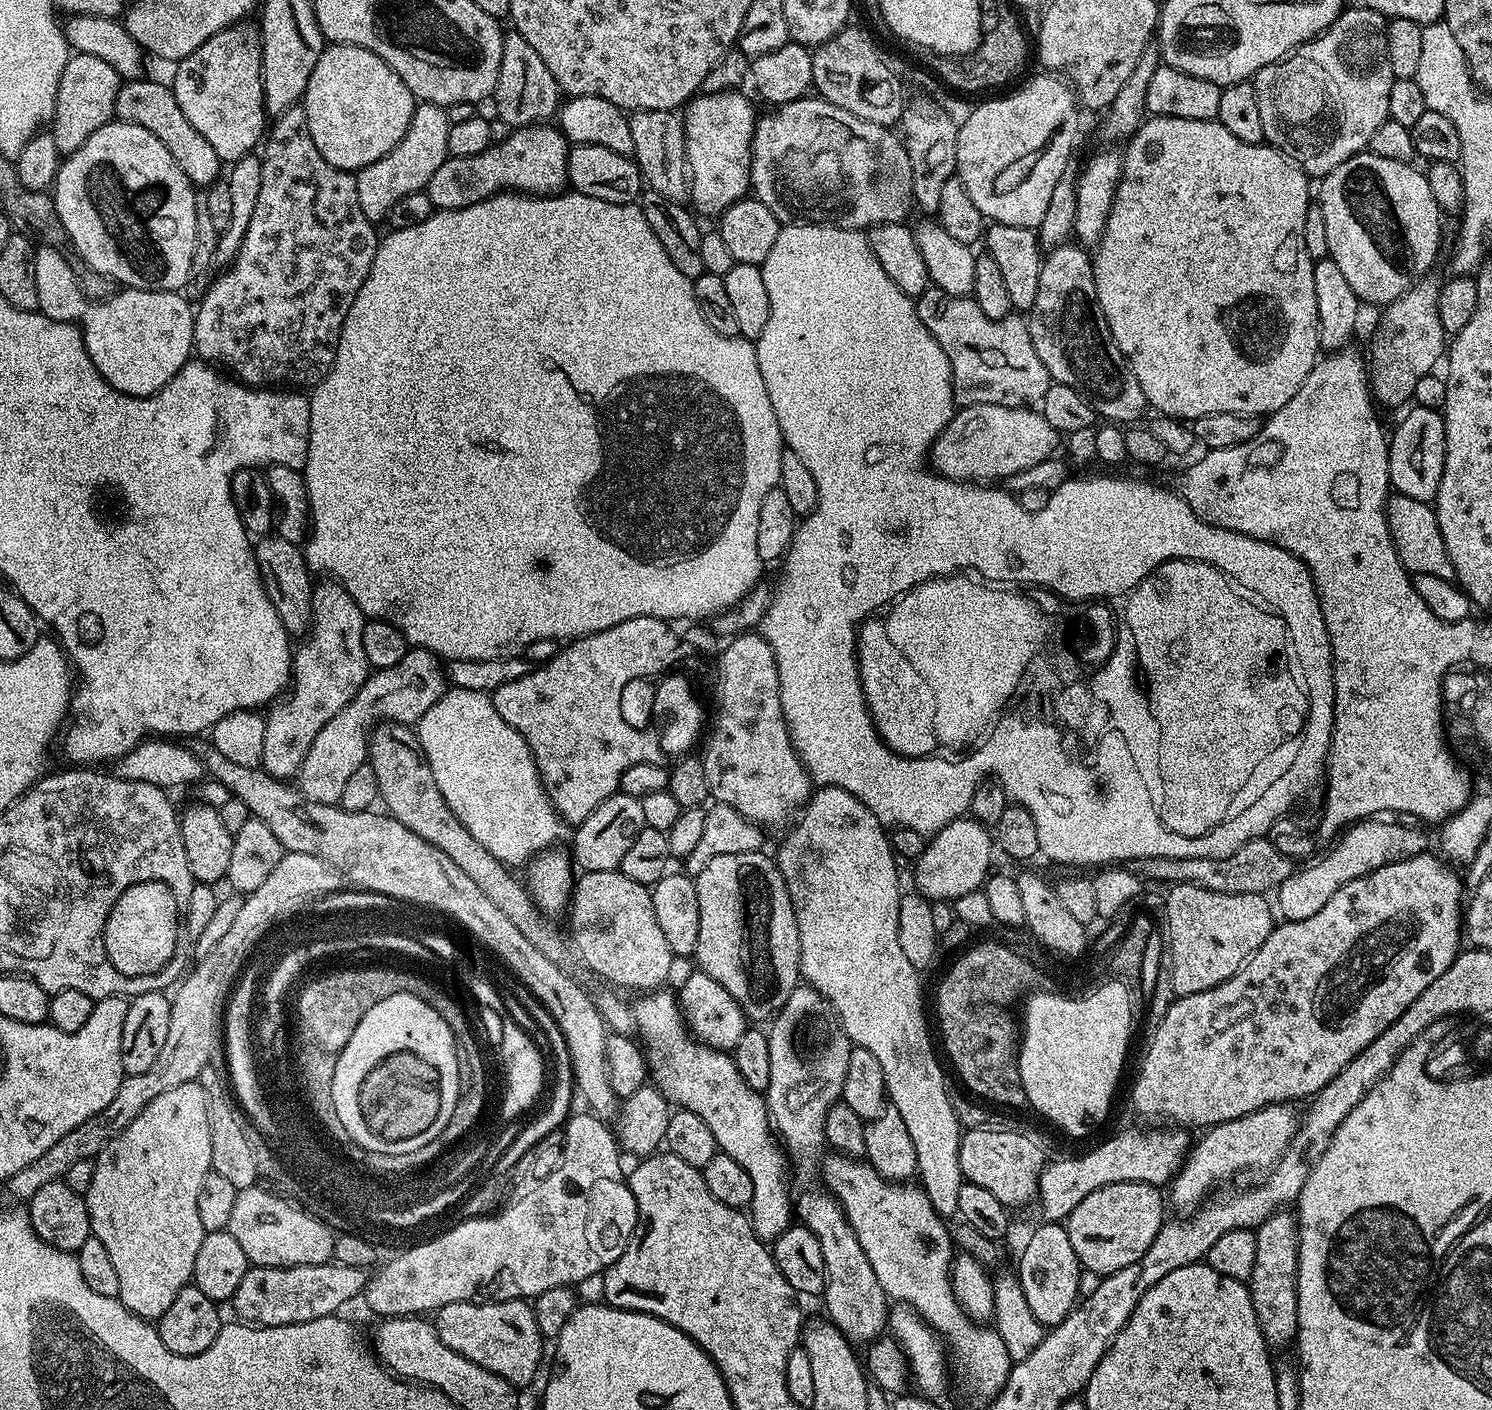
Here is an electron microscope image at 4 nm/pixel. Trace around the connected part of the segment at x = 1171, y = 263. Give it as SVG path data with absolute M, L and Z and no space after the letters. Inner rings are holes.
M1152 116L1145 119L1137 128L1133 136L1127 141L1123 149L1122 159L1124 162L1124 171L1120 175L1120 182L1117 185L1116 198L1112 203L1110 214L1106 218L1104 233L1100 236L1099 244L1095 245L1094 255L1092 256L1092 273L1094 274L1094 286L1096 287L1096 297L1100 303L1102 314L1108 323L1110 334L1122 350L1122 354L1128 359L1128 365L1131 366L1132 372L1138 378L1138 386L1142 386L1142 394L1149 405L1152 404L1164 416L1173 416L1176 420L1185 420L1191 422L1203 415L1208 414L1238 414L1246 416L1257 416L1259 418L1267 417L1269 414L1277 412L1302 386L1306 374L1316 365L1318 357L1321 355L1320 346L1320 327L1318 326L1318 298L1314 298L1314 270L1312 265L1314 261L1308 256L1306 242L1302 238L1302 226L1306 220L1306 210L1310 203L1308 197L1309 177L1299 164L1288 159L1278 148L1269 146L1267 143L1251 144L1242 142L1242 138L1234 138L1226 126L1222 126L1219 120L1191 120L1190 118L1170 118L1169 116Z

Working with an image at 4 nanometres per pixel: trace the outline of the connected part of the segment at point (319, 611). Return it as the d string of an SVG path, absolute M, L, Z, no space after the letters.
M337 580L321 581L312 589L310 634L299 641L300 648L298 644L292 653L288 700L277 699L264 716L260 764L278 780L287 781L299 773L302 758L306 758L310 742L318 738L318 730L355 698L370 675L366 650L362 650L362 630L366 623L363 610Z

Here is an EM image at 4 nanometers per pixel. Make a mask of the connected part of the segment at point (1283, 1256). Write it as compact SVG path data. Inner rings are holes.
M1291 1211L1270 1214L1256 1229L1254 1274L1247 1280L1250 1302L1269 1349L1284 1348L1296 1339L1298 1326L1298 1226Z

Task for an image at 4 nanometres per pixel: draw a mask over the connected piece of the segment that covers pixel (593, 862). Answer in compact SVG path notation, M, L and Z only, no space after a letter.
M617 791L615 796L606 798L602 806L595 808L580 824L575 825L572 836L570 855L577 869L584 872L614 872L617 871L626 858L626 850L634 846L634 838L643 830L642 802L638 796L628 796Z

